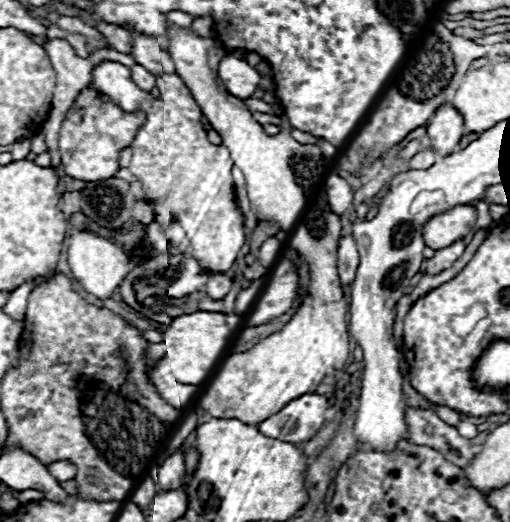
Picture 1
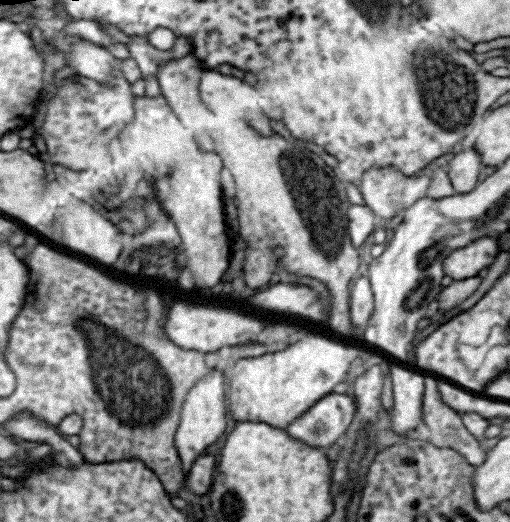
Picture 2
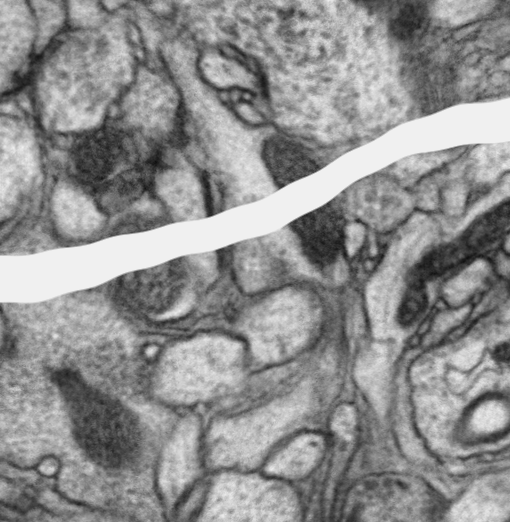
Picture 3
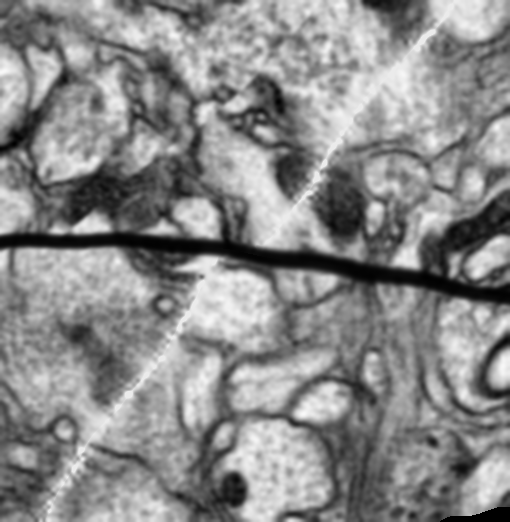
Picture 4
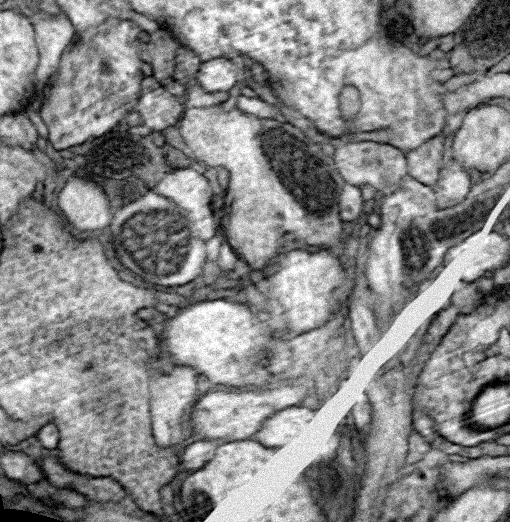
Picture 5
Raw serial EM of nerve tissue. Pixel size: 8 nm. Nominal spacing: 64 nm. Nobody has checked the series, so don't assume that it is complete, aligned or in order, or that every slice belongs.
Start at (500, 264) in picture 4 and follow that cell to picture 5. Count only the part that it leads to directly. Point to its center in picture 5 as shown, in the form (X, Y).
(487, 254)

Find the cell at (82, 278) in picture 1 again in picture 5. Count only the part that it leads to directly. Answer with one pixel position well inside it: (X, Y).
(85, 203)

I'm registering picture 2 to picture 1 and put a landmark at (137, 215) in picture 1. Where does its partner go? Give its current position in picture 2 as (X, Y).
(133, 192)

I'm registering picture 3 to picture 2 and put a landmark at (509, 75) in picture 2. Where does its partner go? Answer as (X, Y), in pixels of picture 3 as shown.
(491, 57)

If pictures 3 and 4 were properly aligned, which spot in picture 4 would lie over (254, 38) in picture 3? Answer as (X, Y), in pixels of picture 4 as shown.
(245, 72)

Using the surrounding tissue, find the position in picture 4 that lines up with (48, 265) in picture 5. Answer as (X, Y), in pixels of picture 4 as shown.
(63, 253)

